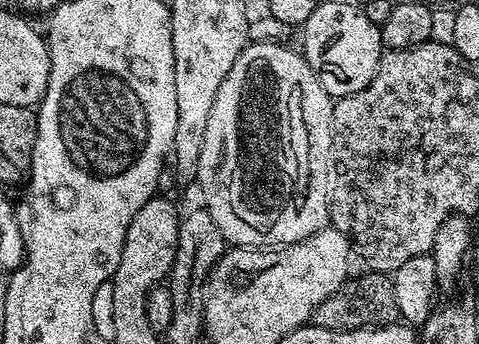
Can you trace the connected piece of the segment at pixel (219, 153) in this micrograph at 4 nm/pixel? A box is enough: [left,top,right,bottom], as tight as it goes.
[196,43,334,246]

